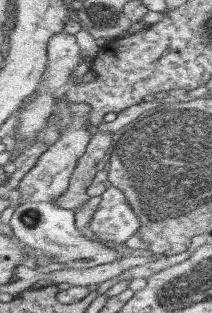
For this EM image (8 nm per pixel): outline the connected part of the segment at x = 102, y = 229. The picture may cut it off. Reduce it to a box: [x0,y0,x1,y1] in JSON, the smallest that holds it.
[87,187,140,243]

